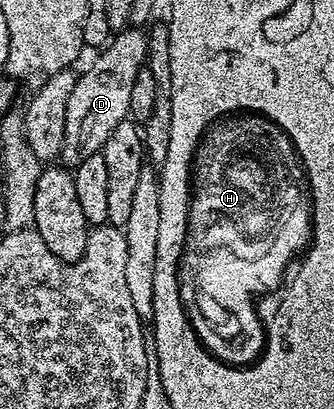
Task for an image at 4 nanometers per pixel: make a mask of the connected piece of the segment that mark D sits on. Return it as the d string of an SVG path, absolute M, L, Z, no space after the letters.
M139 27L117 31L108 47L99 49L96 61L76 77L76 85L66 106L66 138L59 154L65 165L75 166L88 156L100 154L114 128L129 119L130 92L136 76L148 58L148 37Z

